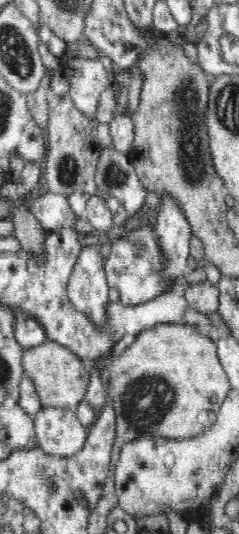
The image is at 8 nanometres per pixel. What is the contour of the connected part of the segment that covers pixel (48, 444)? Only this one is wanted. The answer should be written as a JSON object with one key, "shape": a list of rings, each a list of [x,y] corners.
{"shape":[[[41,408],[33,418],[37,442],[47,454],[55,458],[77,455],[88,435],[72,408]]]}

